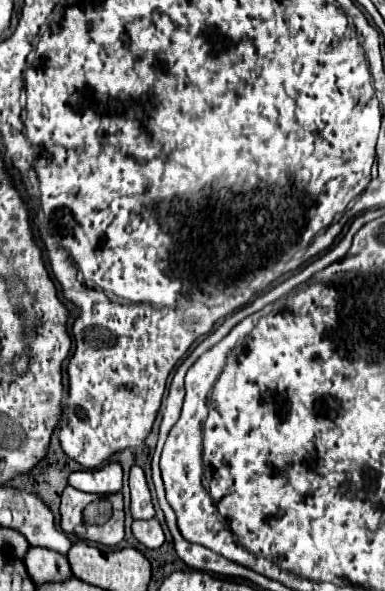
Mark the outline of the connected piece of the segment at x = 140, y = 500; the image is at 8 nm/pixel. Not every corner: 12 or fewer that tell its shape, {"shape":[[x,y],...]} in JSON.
{"shape":[[131,467],[131,513],[133,519],[155,515],[145,473]]}

